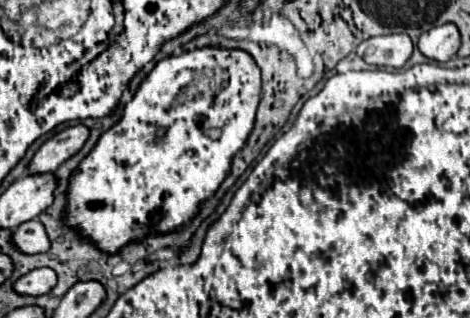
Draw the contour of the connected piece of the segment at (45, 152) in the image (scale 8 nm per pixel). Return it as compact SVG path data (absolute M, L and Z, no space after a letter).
M83 124L57 132L37 150L33 162L29 164L29 172L41 174L41 172L57 170L63 162L67 162L73 154L77 154L83 148L87 138L89 138L89 128Z

